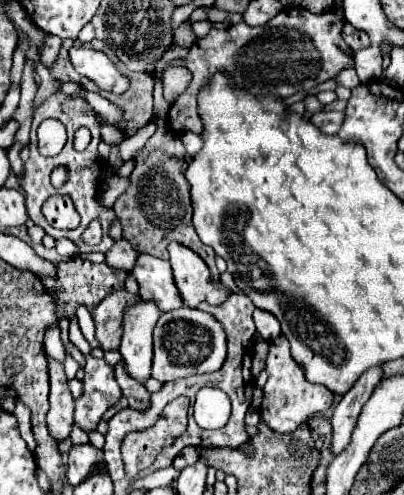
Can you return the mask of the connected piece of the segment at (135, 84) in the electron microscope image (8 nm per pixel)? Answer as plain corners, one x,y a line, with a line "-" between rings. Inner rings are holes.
122,69
124,75
128,75
130,79
130,87
126,93
110,93
100,89
92,79
88,79
86,85
88,91
98,91
102,97
114,101
120,109
124,109
124,117
120,121
120,129
128,129
128,127
142,127
144,123
154,119
152,113
152,87
154,87
154,77
150,73
136,73
130,69

